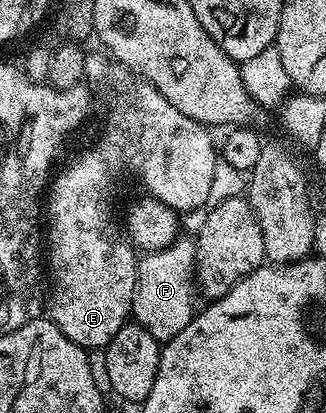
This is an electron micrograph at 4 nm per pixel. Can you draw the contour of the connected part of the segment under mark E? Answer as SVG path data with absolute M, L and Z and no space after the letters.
M97 52L86 54L84 81L106 104L102 134L91 149L76 154L59 173L57 170L44 197L48 317L72 343L87 351L105 350L116 331L128 324L134 307L139 258L119 218L114 218L118 184L131 177L142 184L145 196L185 215L189 209L207 204L212 175L220 160L207 126L176 111L137 73L131 73L105 52Z

